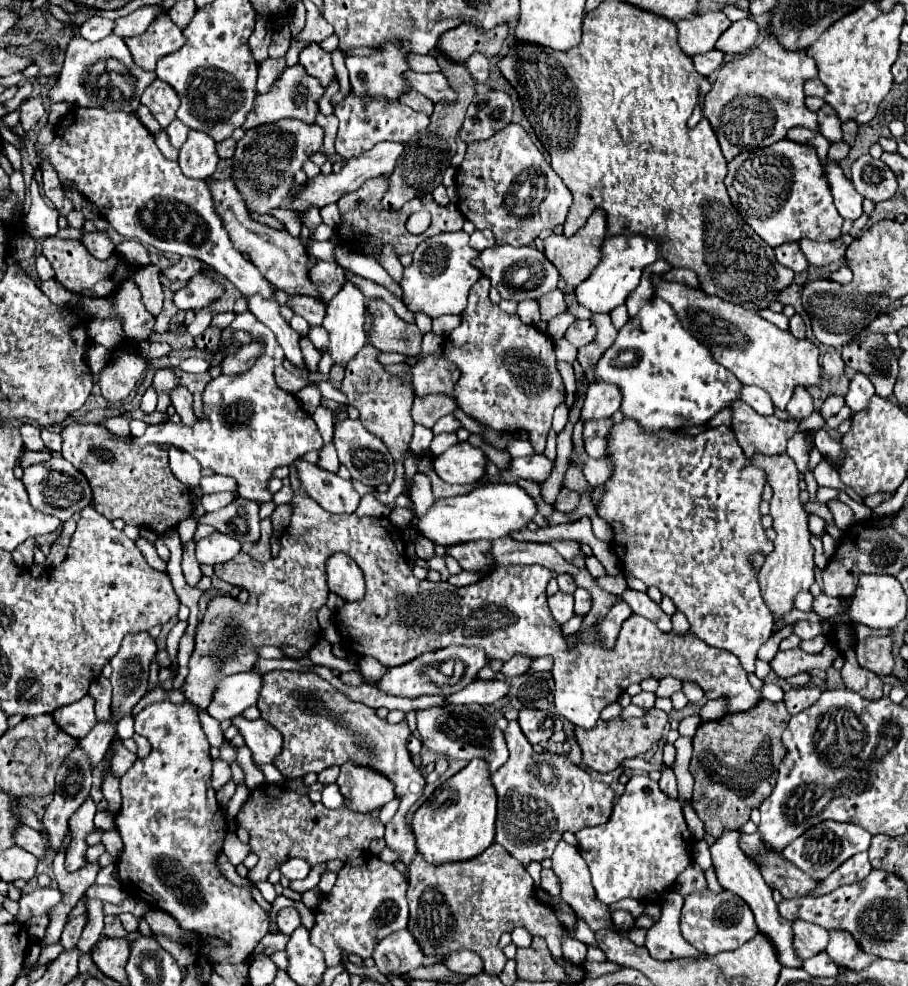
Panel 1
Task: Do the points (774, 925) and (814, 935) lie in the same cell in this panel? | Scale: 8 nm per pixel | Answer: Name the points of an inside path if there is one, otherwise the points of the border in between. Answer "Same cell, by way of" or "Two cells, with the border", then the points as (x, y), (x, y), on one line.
Two cells, with the border (792, 921), (794, 951), (795, 954), (802, 961)

